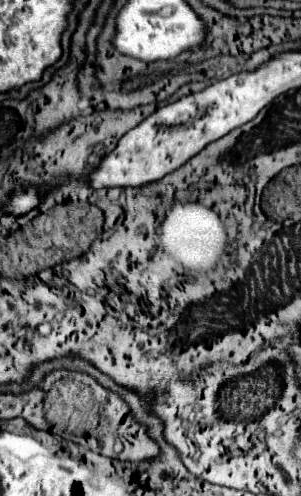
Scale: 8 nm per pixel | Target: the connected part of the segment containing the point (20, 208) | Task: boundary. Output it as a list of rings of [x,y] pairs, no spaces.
[[[22,190],[22,192],[14,192],[14,194],[10,196],[10,200],[8,200],[6,212],[16,214],[16,216],[26,214],[26,212],[30,212],[32,208],[36,208],[38,198],[40,198],[40,194],[38,194],[38,192],[34,192],[34,190]]]

